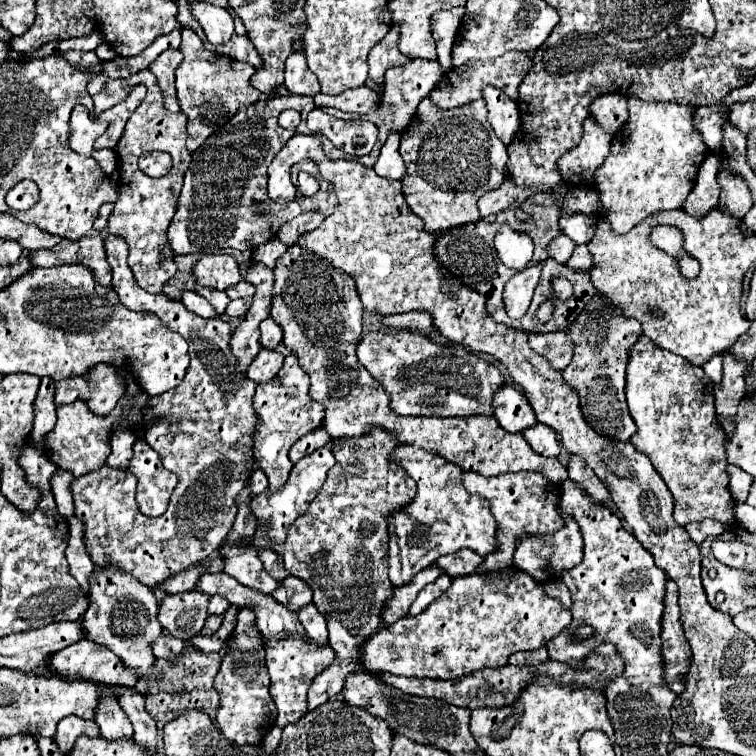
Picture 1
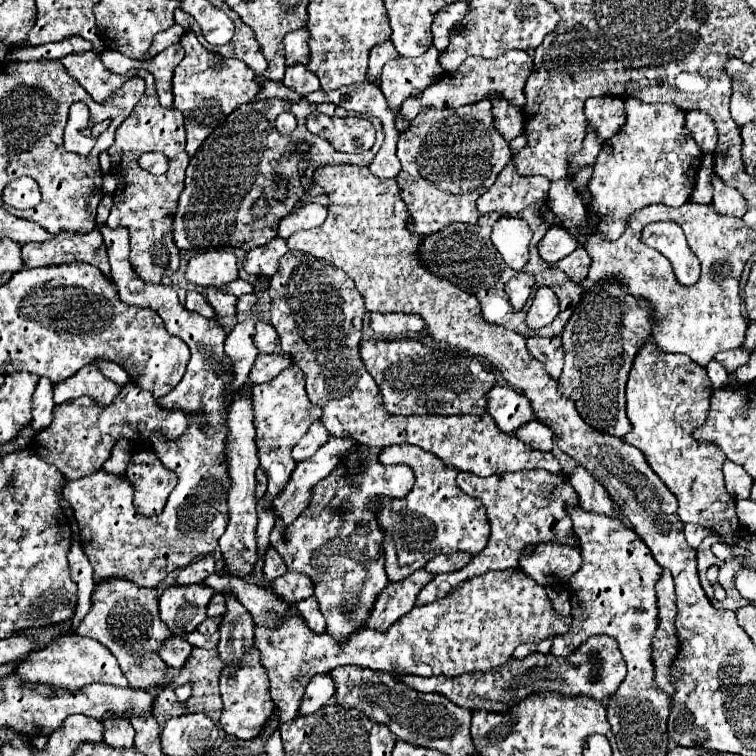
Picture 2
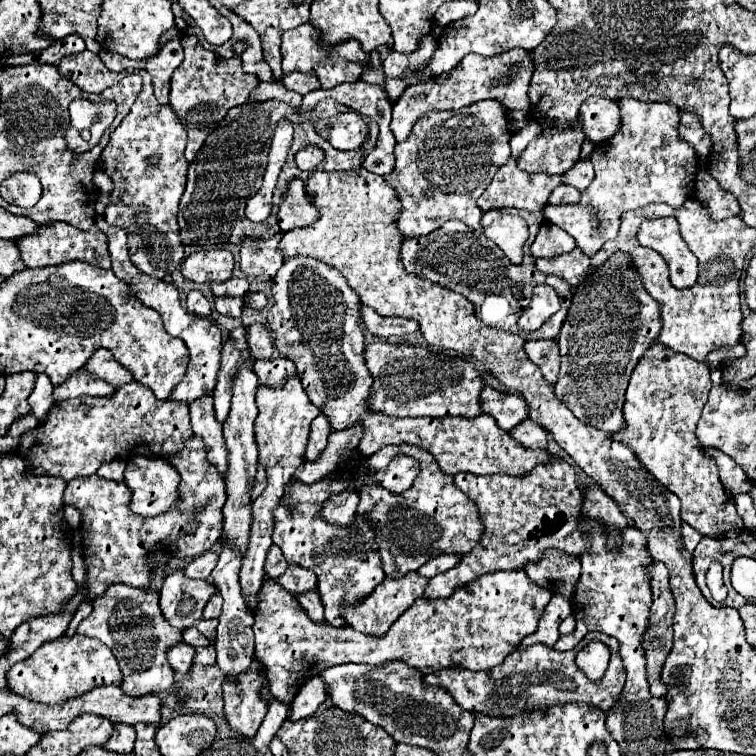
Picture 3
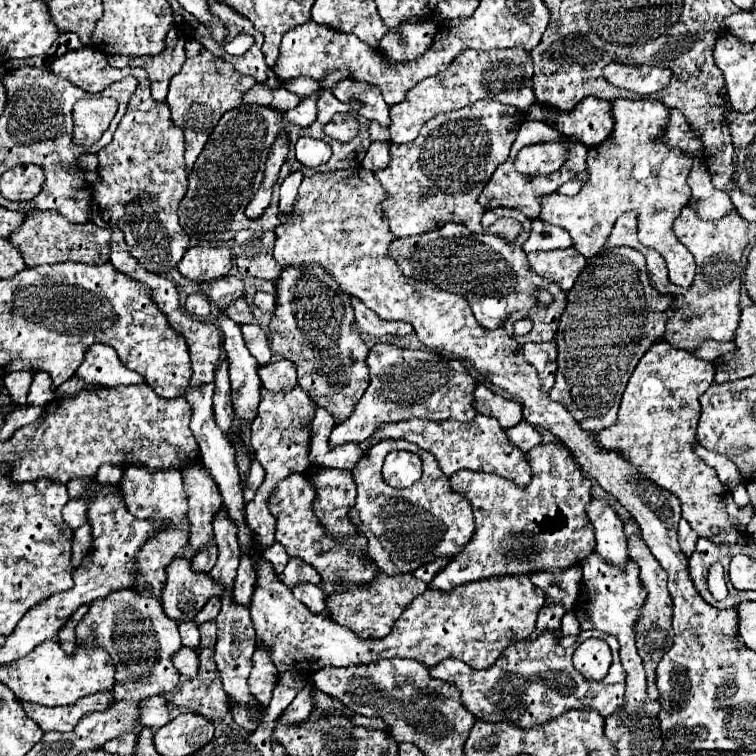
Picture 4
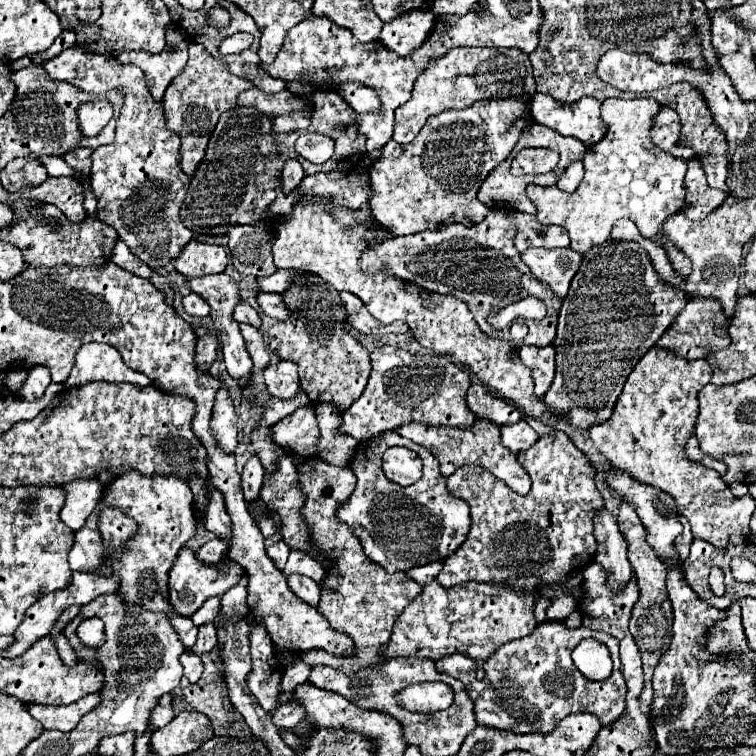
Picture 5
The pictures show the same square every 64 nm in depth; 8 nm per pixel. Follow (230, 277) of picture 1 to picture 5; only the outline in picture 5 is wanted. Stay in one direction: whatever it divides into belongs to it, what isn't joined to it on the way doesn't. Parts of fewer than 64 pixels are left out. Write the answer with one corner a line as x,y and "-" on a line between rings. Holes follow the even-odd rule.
190,240
184,246
184,252
180,252
176,260
172,260
172,266
184,276
218,274
224,272
226,264
228,264
228,254
222,246
206,244
200,240

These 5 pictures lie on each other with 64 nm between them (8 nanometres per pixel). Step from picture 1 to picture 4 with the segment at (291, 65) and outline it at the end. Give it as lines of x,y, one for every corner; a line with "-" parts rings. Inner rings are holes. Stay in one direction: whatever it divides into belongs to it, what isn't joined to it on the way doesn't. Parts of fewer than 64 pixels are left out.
296,78
296,80
284,82
284,88
288,88
290,92
294,92
300,98
306,98
306,96
318,92
320,84
316,80
312,80
312,78

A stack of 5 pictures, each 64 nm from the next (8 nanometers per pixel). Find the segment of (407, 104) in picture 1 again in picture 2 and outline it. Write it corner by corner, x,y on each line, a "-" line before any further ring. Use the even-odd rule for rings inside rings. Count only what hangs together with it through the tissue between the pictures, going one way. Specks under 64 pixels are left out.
432,46
418,58
396,58
388,60
386,70
386,100
390,110
400,110
408,96
416,96
426,86
442,76
438,64
438,50
-
272,98
272,100
256,100
252,104
242,104
240,108
236,108
236,112
232,112
232,116
228,116
228,120
218,126
206,140
204,144
200,146
200,150
192,156
190,164
188,164
188,172
186,172
186,188
180,196
180,202
178,202
178,210
176,210
176,216
174,216
174,242
180,250
212,250
212,248
224,248
224,246
238,246
242,250
250,250
258,244
266,244
270,242
272,238
276,238
278,234
278,222
284,214
288,214
294,206
294,198
296,196
290,196
290,190
300,186
300,174
298,174
298,154
296,154
296,146
300,142
306,142
312,150
312,158
316,160
314,164
316,166
324,166
324,164
356,164
356,166
368,166
368,162
376,156
376,152
380,150
382,146
382,140
384,140
384,132
382,132
382,124
378,118
370,118
371,123
376,126
376,142
374,146
368,150
368,152
360,152
360,154
342,154
342,152
336,152
330,142
326,142
324,138
318,138
314,136
308,128
306,128
306,118
308,114
312,112
318,112
318,110
324,110
324,114
328,116
348,116
348,112
336,104
308,104
304,98
298,102
298,104
292,104
292,102
286,102
286,100
280,100
280,98
-
282,112
292,112
298,120
298,126
294,130
294,134
290,138
280,138
278,136
278,130
274,126
276,118
282,114
-
282,156
286,156
288,164
286,166
276,166
274,170
274,162
278,162
-
282,184
288,184
288,198
284,202
278,202
274,198
276,194
276,188
-
262,192
266,194
268,198
268,204
270,204
270,212
256,220
252,218
250,214
250,206
254,204
254,200
258,196
262,196

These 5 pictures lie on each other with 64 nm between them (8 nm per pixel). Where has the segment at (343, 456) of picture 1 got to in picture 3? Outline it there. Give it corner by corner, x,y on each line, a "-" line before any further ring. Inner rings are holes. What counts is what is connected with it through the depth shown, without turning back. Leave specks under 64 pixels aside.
400,454
396,456
386,468
378,470
376,474
368,476
366,468
364,468
366,456
360,456
348,464
342,464
336,468
336,476
338,480
322,480
316,484
300,484
294,492
294,500
292,500
292,508
286,508
286,492
284,498
278,502
276,510
274,510
274,534
272,540
276,546
282,548
284,558
290,564
300,564
304,568
310,568
316,572
318,576
318,592
322,598
322,604
326,608
324,618
326,622
330,622
332,626
344,626
344,618
340,614
340,604
346,602
358,602
360,598
364,598
366,594
370,594
384,578
384,570
382,570
382,562
378,552
374,552
374,530
368,524
368,520
354,520
350,526
340,528
340,526
332,526
328,522
322,520
320,516
320,506
322,502
336,492
342,492
346,488
354,488
358,490
362,484
370,484
370,482
378,482
384,488
388,488
390,492
404,492
412,486
412,482
416,480
418,472
420,472
420,464
418,460
414,460
412,456
-
320,676
310,678
300,692
296,694
296,700
292,700
290,718
288,720
304,720
316,712
316,708
326,700
326,688

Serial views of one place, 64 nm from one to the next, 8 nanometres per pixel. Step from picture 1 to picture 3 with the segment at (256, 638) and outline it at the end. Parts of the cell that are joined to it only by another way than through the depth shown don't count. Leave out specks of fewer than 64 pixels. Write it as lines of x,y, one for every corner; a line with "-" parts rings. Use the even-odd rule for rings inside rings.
254,662
246,674
238,678
238,684
232,680
224,682
224,712
228,726
238,730
242,736
250,738
256,734
266,710
268,702
258,696
262,686
262,678
258,676
258,664

